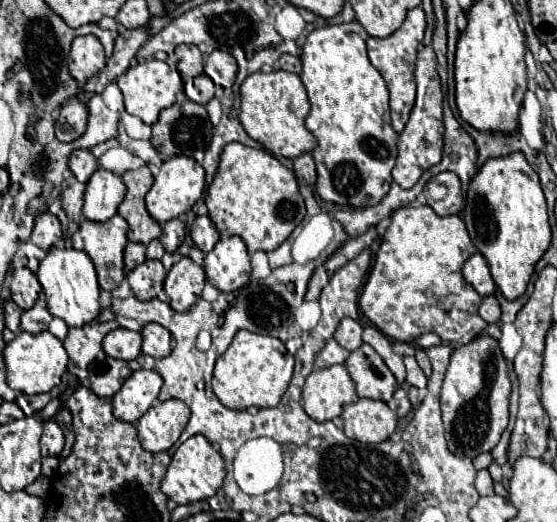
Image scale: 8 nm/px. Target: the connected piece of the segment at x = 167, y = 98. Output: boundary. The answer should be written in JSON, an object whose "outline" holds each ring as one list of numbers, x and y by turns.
{"outline":[[143,60,135,68,129,68,125,74,117,78,117,84,125,96,125,110,137,118,141,118,145,124,155,124,159,118,159,112,163,108,169,108,175,104,177,94,183,90,183,80,179,72,171,70,161,60]]}

